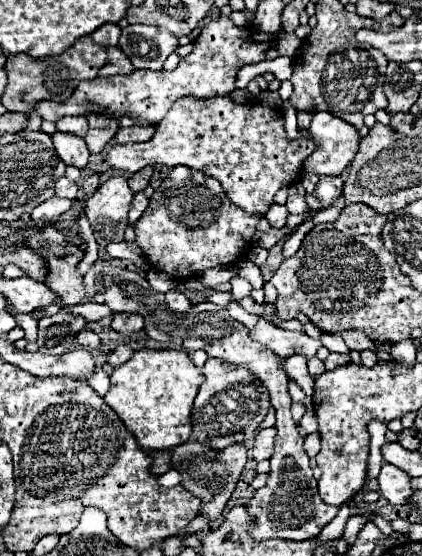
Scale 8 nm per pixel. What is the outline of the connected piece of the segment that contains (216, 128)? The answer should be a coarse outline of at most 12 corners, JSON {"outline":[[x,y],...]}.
{"outline":[[181,97],[111,169],[187,165],[247,213],[299,181],[315,143],[287,141],[255,99]]}

